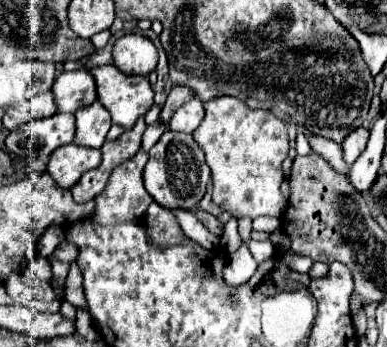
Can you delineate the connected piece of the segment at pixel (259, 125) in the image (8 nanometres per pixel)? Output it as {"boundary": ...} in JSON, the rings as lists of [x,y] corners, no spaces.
{"boundary":[[[217,97],[205,103],[205,119],[193,131],[193,139],[205,153],[213,177],[213,203],[233,217],[281,217],[287,199],[281,193],[285,181],[281,163],[289,151],[287,127],[273,113],[249,109],[237,97]]]}

